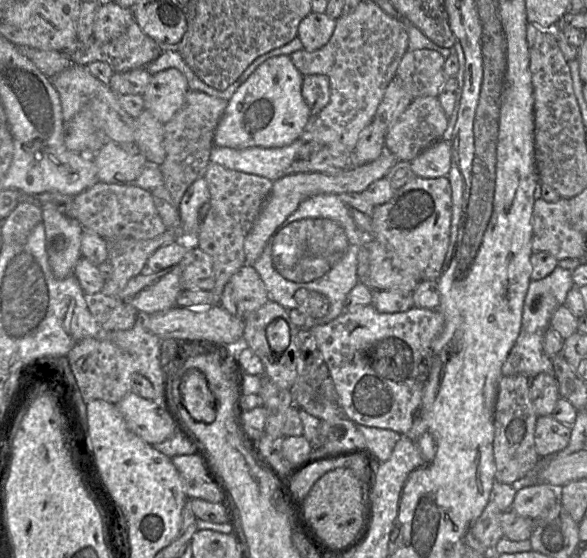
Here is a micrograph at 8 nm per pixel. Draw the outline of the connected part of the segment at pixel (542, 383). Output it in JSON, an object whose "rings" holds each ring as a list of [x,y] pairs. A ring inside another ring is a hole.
{"rings":[[[540,373],[532,378],[530,398],[538,417],[551,415],[560,398],[556,377],[547,373]]]}

